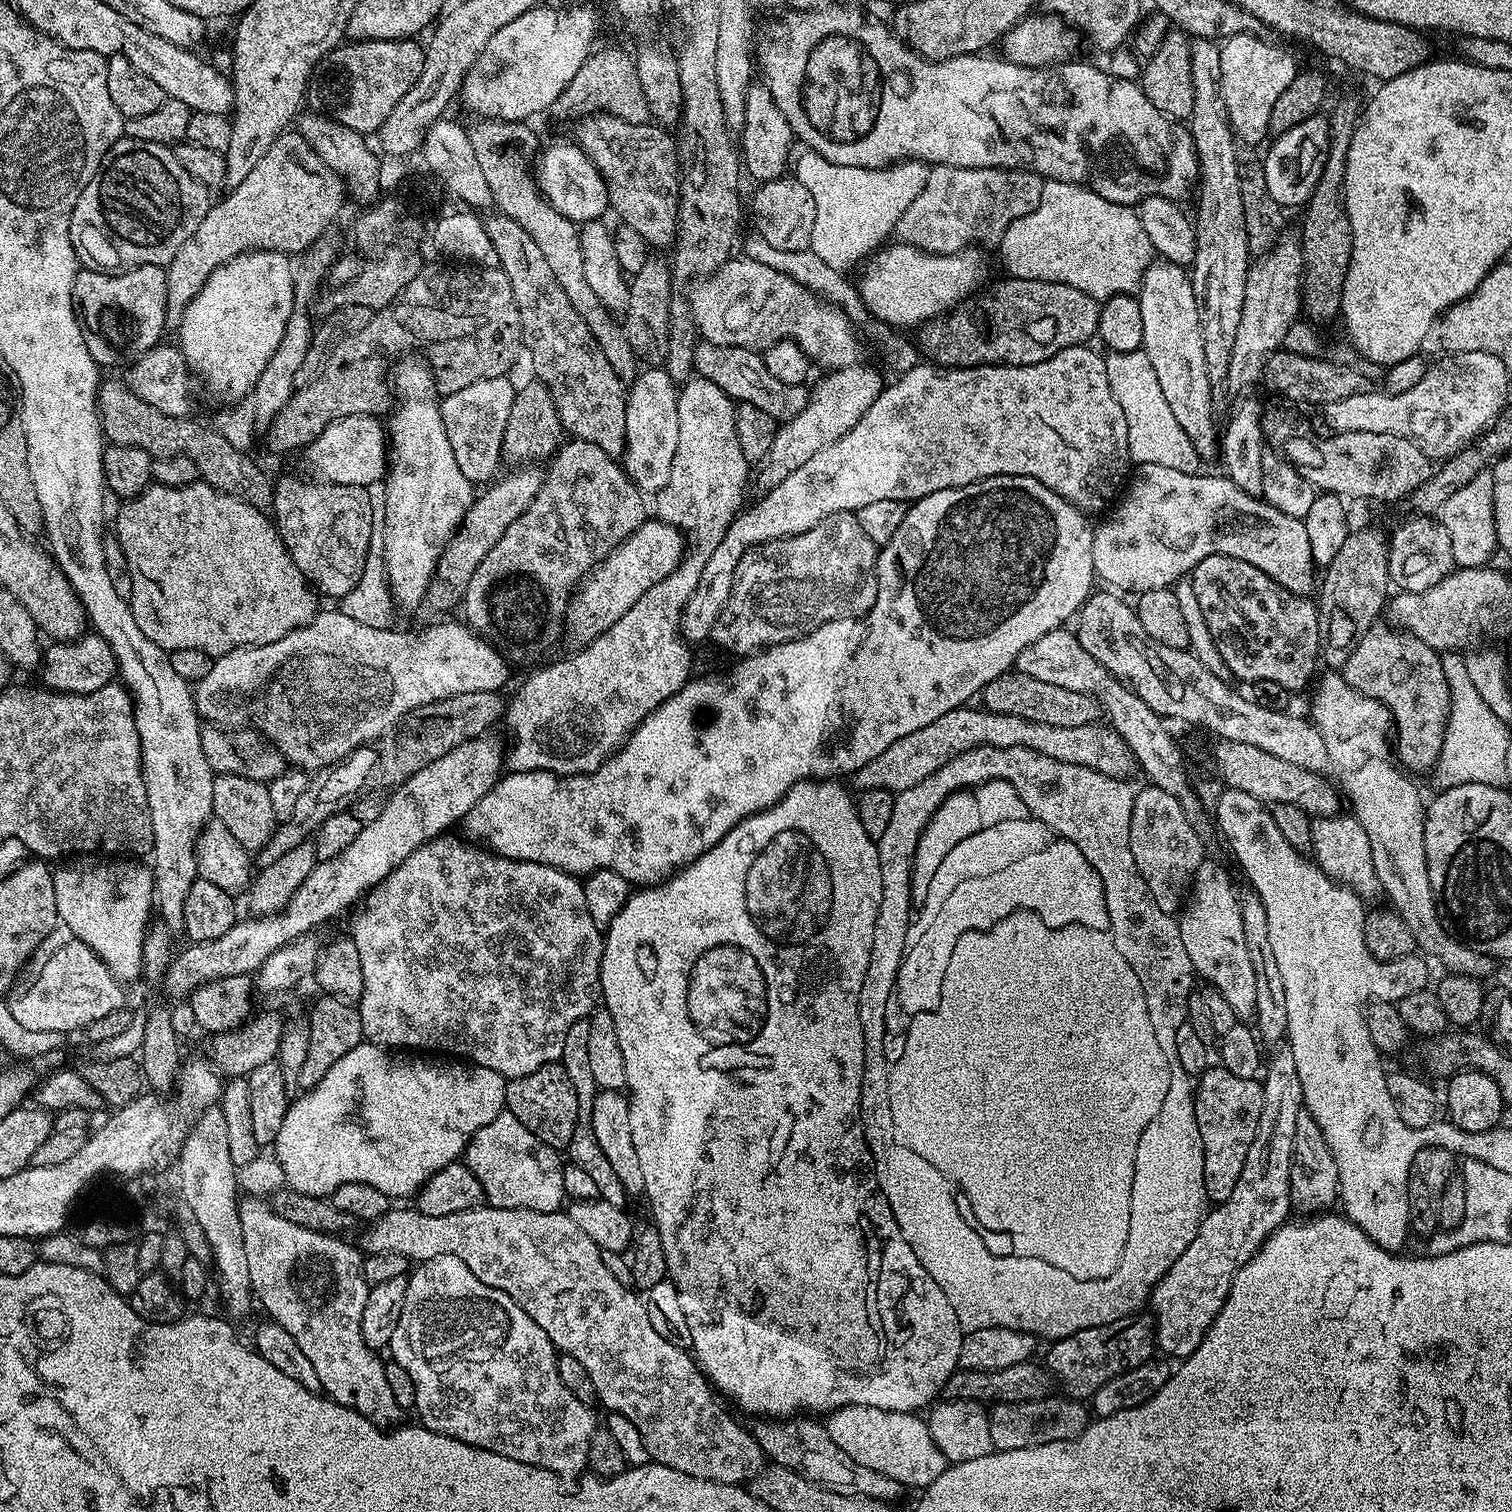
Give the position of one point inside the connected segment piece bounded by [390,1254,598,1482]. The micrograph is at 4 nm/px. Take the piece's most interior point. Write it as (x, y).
(466, 1345)

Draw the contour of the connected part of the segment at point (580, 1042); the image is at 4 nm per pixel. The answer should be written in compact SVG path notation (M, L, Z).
M585 1018L574 1022L566 1033L566 1042L562 1046L562 1054L559 1063L563 1064L574 1090L578 1094L578 1122L574 1130L574 1138L568 1143L567 1155L570 1154L571 1163L582 1166L586 1174L590 1174L594 1183L598 1186L600 1199L610 1202L614 1206L624 1208L626 1193L618 1174L614 1172L614 1166L610 1166L606 1154L602 1154L602 1146L598 1146L598 1138L594 1138L592 1129L592 1103L597 1094L597 1086L594 1082L594 1073L590 1067L590 1019Z

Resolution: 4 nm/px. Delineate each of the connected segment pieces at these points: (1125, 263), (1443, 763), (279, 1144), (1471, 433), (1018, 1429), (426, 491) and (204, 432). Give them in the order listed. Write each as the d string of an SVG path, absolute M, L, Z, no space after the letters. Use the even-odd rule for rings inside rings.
M1044 180L1044 189L1042 198L1030 214L1010 222L1006 234L1002 234L998 245L998 253L1004 259L1004 264L1008 267L1007 275L1018 280L1059 280L1061 282L1084 282L1080 280L1133 280L1139 281L1143 277L1148 265L1153 263L1154 251L1151 246L1150 238L1147 237L1146 231L1143 230L1142 222L1139 220L1137 213L1127 204L1115 204L1098 194L1094 194L1089 188L1079 184L1067 184L1061 180Z
M1448 654L1441 659L1450 692L1450 710L1444 731L1444 741L1440 756L1436 760L1434 777L1441 789L1454 786L1478 784L1499 788L1509 783L1506 778L1506 742L1510 738L1509 725L1500 720L1490 706L1482 699L1482 694L1474 690L1470 682L1470 670L1466 670L1466 659L1460 654Z
M361 1042L358 1046L354 1046L354 1050L350 1050L350 1054L338 1058L338 1062L334 1062L334 1066L330 1066L330 1070L326 1070L326 1078L322 1078L322 1082L318 1082L303 1094L297 1095L289 1103L286 1119L282 1122L282 1130L278 1130L278 1138L274 1145L275 1160L284 1171L284 1183L287 1187L298 1190L302 1194L325 1198L331 1197L332 1192L338 1190L338 1186L346 1186L346 1182L366 1182L366 1186L375 1186L389 1198L415 1197L421 1186L434 1174L438 1174L438 1170L457 1163L465 1155L473 1134L482 1130L482 1126L494 1122L494 1118L498 1118L498 1114L505 1111L505 1083L506 1078L502 1074L481 1064L461 1062L456 1058L429 1058L424 1054L393 1054L387 1048L379 1048L376 1044Z
M1453 352L1428 367L1422 382L1393 396L1383 390L1350 394L1342 402L1323 405L1324 420L1333 433L1394 434L1414 442L1433 462L1443 462L1468 447L1504 411L1510 375L1492 352Z
M1053 1394L1044 1400L1017 1404L993 1403L988 1417L992 1447L998 1452L1026 1450L1030 1446L1042 1446L1055 1440L1072 1440L1081 1436L1090 1423L1089 1409L1081 1401L1073 1400L1064 1394Z
M420 358L401 359L391 369L390 388L394 393L395 403L397 400L400 405L397 408L395 405L391 409L387 417L389 420L386 420L386 439L390 445L390 455L386 475L382 481L386 490L386 514L382 517L384 524L382 571L397 609L404 610L418 607L423 602L424 595L426 597L429 595L440 556L470 510L474 499L474 485L466 478L466 474L462 474L458 462L454 459L454 450L450 450L450 438L446 438L446 426L442 426L436 383L432 377L432 369L427 363Z
M105 379L101 383L96 397L96 407L100 414L100 428L104 431L104 439L108 444L138 446L138 450L146 450L146 454L150 454L156 460L185 456L190 458L190 462L194 462L194 466L198 466L200 480L209 484L211 488L230 494L234 498L242 498L242 502L261 510L272 508L273 481L268 481L267 474L247 457L248 454L243 449L234 447L231 439L225 433L203 428L198 421L192 420L193 418L188 416L167 416L162 414L162 410L154 410L154 406L150 406L150 402L142 402L142 398L135 396L123 379Z

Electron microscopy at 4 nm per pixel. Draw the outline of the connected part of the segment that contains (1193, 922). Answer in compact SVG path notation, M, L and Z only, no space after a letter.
M1206 858L1198 866L1178 923L1182 946L1186 946L1186 954L1190 954L1193 973L1199 979L1201 976L1207 987L1216 989L1222 998L1226 998L1226 1002L1230 1002L1237 1018L1251 1017L1256 1010L1256 983L1250 950L1246 950L1242 930L1238 891L1232 885L1231 874L1218 861Z

